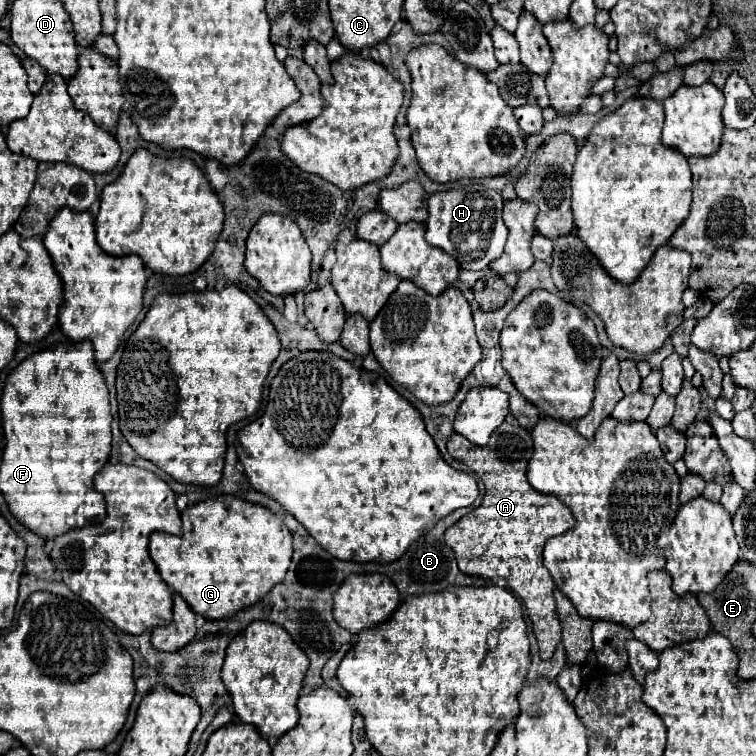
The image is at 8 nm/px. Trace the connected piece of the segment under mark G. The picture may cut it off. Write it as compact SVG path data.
M220 495L188 507L182 523L182 537L168 533L150 537L150 557L162 581L182 595L194 613L216 621L230 619L282 583L292 559L292 535L280 515L234 495Z

